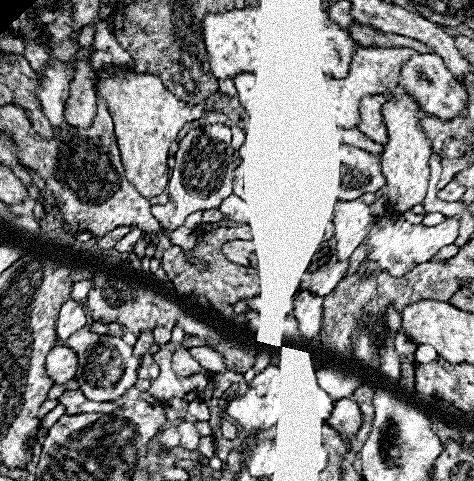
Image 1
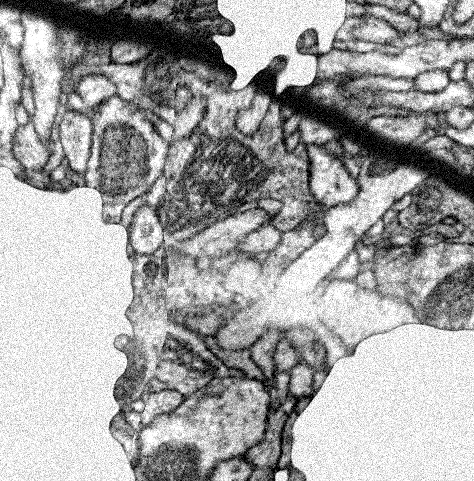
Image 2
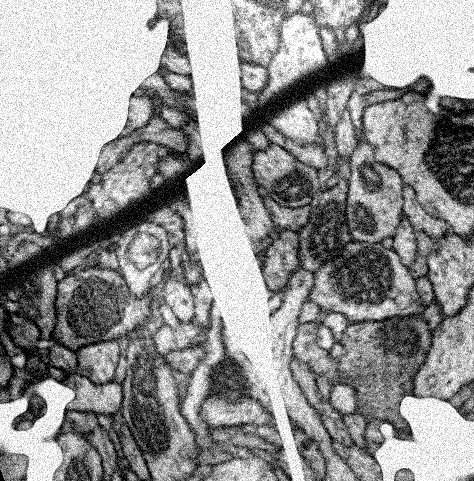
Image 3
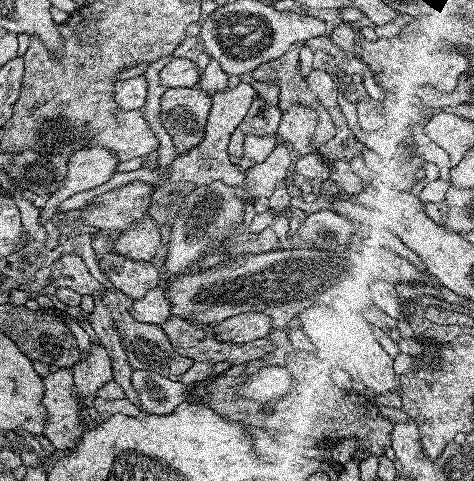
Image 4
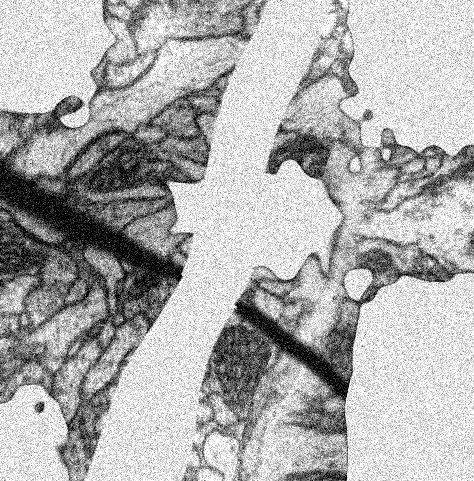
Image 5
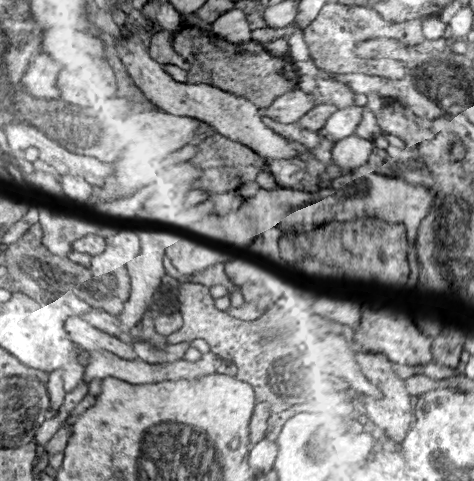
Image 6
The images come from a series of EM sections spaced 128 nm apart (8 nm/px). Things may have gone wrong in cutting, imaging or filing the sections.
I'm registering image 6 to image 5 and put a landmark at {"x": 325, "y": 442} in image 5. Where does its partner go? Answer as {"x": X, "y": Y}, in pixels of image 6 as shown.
{"x": 168, "y": 392}

